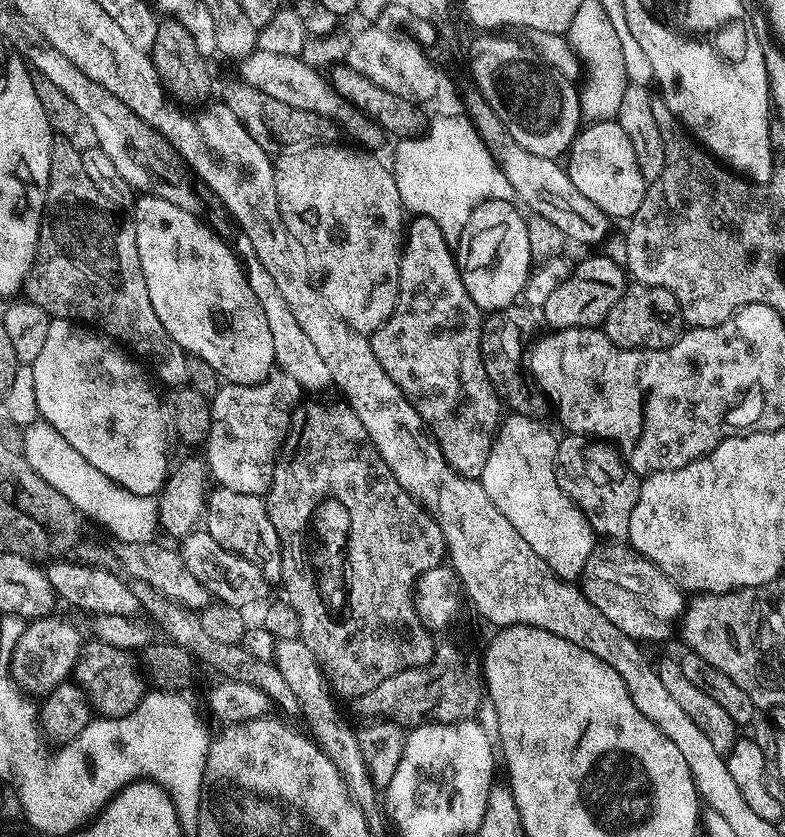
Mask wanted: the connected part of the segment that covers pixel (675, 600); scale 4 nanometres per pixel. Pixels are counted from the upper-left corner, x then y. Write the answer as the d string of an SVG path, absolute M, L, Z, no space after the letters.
M612 542L607 545L609 548L593 547L590 558L584 567L583 576L579 577L578 584L582 589L584 597L591 604L597 605L626 634L630 639L637 642L644 640L668 640L672 636L672 631L677 631L678 621L684 615L686 607L686 596L681 589L676 587L676 583L666 574L662 574L653 567L648 560L644 559L640 553L635 552L632 547L624 542Z

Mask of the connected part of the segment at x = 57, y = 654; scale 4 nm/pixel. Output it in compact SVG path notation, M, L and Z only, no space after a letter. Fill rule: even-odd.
M41 615L39 620L25 623L22 638L12 651L12 677L30 694L47 694L54 686L65 683L73 675L86 636L60 616Z

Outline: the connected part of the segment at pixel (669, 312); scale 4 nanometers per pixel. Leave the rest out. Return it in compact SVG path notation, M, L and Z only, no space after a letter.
M631 285L622 299L607 314L602 330L616 346L622 349L666 349L674 344L684 332L681 308L672 291L664 287Z

